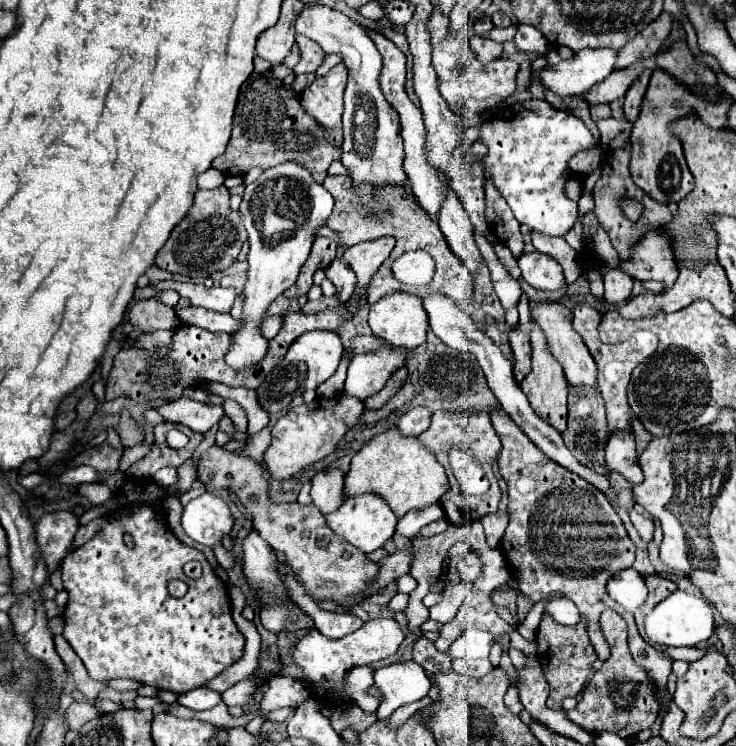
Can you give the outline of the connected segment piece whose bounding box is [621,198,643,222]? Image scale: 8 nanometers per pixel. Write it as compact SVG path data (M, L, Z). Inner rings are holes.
M625 198L625 202L621 202L621 208L625 210L625 218L629 218L631 222L635 222L641 216L641 212L643 212L639 202L629 202L627 198Z

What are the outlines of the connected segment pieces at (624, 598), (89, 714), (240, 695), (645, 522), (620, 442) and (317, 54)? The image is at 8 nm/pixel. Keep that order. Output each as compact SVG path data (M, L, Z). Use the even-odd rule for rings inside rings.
M625 568L613 574L613 578L607 582L607 590L609 596L629 612L641 608L647 598L647 586L635 568Z
M73 702L67 708L67 726L69 730L81 730L89 720L101 716L101 712L91 702Z
M241 680L235 686L231 686L229 690L225 690L221 694L223 704L227 706L247 706L253 700L253 692L255 692L255 682L253 680Z
M634 509L629 511L630 520L637 528L637 532L639 532L639 536L645 540L645 542L649 542L651 538L653 538L653 520L649 520L649 518L644 517L642 514L637 513Z
M613 434L605 446L605 468L609 474L617 472L631 484L639 484L643 480L643 472L637 464L635 442L629 434Z
M297 36L297 46L299 46L299 52L301 52L301 58L299 58L299 64L293 68L295 74L315 72L325 58L325 52L321 50L321 46L317 46L317 42L313 42L305 36Z

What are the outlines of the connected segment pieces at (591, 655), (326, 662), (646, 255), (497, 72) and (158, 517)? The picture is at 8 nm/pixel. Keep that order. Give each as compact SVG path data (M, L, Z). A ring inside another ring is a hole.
M543 614L541 618L541 624L537 628L537 644L539 644L539 660L543 664L547 682L551 686L551 694L547 702L549 702L549 708L559 710L565 698L577 696L583 690L587 676L591 674L591 664L597 660L597 654L587 638L583 620L575 626L563 626L555 622L555 618L549 614Z
M393 618L369 620L359 630L355 630L339 640L325 638L315 628L311 628L311 634L307 634L301 642L297 642L297 646L293 650L293 660L303 668L305 680L313 686L313 690L319 698L337 702L339 700L337 688L343 686L343 678L351 668L371 664L371 662L391 656L403 642L403 638L405 638L405 632L399 628L399 624Z
M657 230L645 234L633 248L631 260L621 260L619 264L629 276L639 278L655 278L665 282L671 288L677 280L677 260L673 258L673 246L669 246L669 238L665 232Z
M437 8L429 16L427 24L429 24L431 46L433 46L431 62L433 62L433 68L439 76L439 90L441 90L443 98L447 100L447 104L453 112L459 112L461 104L467 98L485 100L489 96L509 96L509 94L515 92L515 88L517 88L515 76L517 76L517 70L519 70L517 62L495 60L491 64L481 64L475 58L473 50L469 50L465 34L459 34L457 38L449 38L449 18L445 14L441 14L441 10L437 10Z
M127 476L123 486L115 494L117 508L113 516L109 516L109 522L105 522L87 544L73 550L61 562L63 584L69 594L69 602L63 614L63 636L71 644L75 654L83 660L93 680L109 682L113 678L131 678L159 690L171 690L175 694L205 686L227 666L235 664L243 656L245 648L245 636L237 630L231 618L227 586L209 566L203 552L185 546L165 524L161 504L165 500L165 490L155 480ZM125 534L133 538L133 548L125 546ZM189 560L201 562L203 576L199 580L187 578L183 574L183 564ZM169 580L187 582L187 594L183 598L169 596Z

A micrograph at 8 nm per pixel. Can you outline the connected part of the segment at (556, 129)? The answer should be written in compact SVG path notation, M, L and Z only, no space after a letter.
M531 98L525 102L509 104L501 114L493 116L491 120L481 122L479 124L479 140L487 146L487 154L481 160L483 172L493 182L497 192L505 198L505 202L513 210L515 218L519 220L519 224L525 224L531 230L547 234L547 236L565 236L577 220L577 202L571 202L563 194L563 186L565 186L563 174L567 170L567 160L573 154L577 154L579 150L597 146L591 132L587 130L587 126L573 114L555 110L545 100Z

